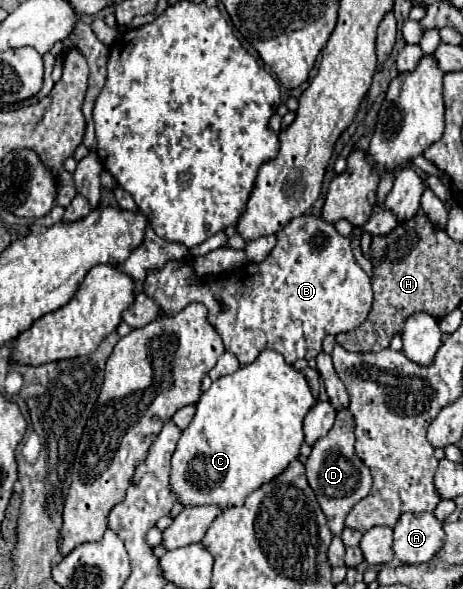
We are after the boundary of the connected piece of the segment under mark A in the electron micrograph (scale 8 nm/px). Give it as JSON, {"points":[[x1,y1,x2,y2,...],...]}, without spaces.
{"points":[[433,512,403,514,393,532,393,554,401,564,429,562,445,544,443,522]]}

